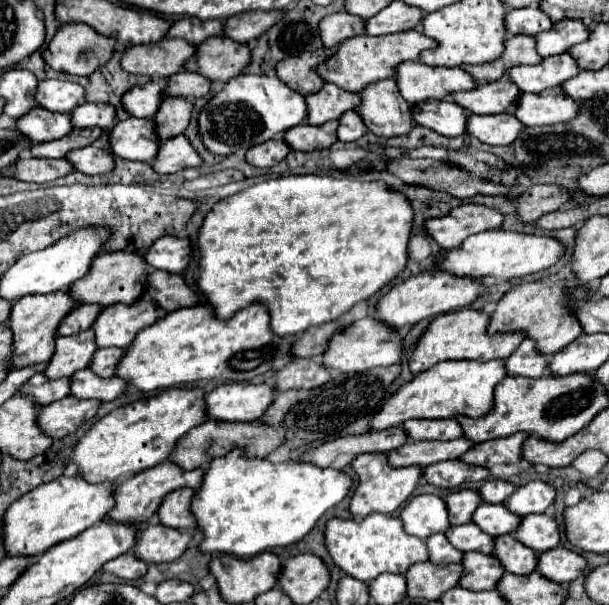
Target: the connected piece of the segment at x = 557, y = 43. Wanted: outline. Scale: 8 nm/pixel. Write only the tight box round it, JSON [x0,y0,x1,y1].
[536,20,590,56]

